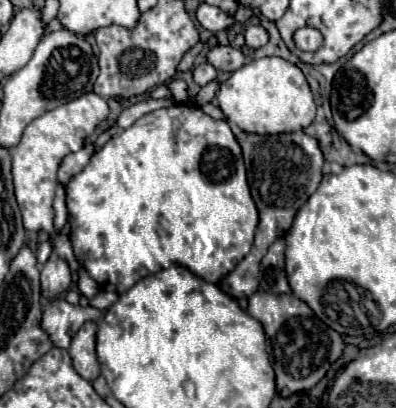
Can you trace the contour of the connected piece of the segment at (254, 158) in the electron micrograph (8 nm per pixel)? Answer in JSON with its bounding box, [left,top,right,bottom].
[219,126,323,298]

